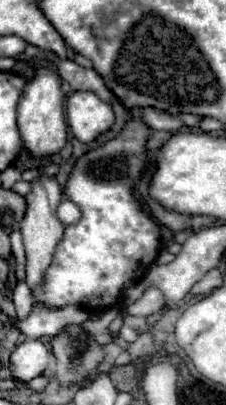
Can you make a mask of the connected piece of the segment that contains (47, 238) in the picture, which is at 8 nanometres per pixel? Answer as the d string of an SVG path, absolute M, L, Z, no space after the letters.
M39 178L33 182L33 190L25 196L27 198L27 212L25 218L21 220L21 234L23 234L23 244L25 244L25 254L27 254L27 286L35 292L41 288L45 280L45 270L51 266L51 260L55 256L57 244L63 240L65 226L59 222L55 210L61 202L61 188L55 178Z

